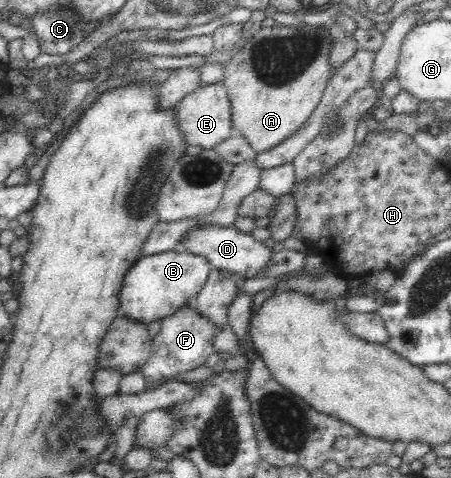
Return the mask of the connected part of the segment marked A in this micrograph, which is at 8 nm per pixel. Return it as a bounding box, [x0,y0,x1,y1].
[222,23,336,153]

